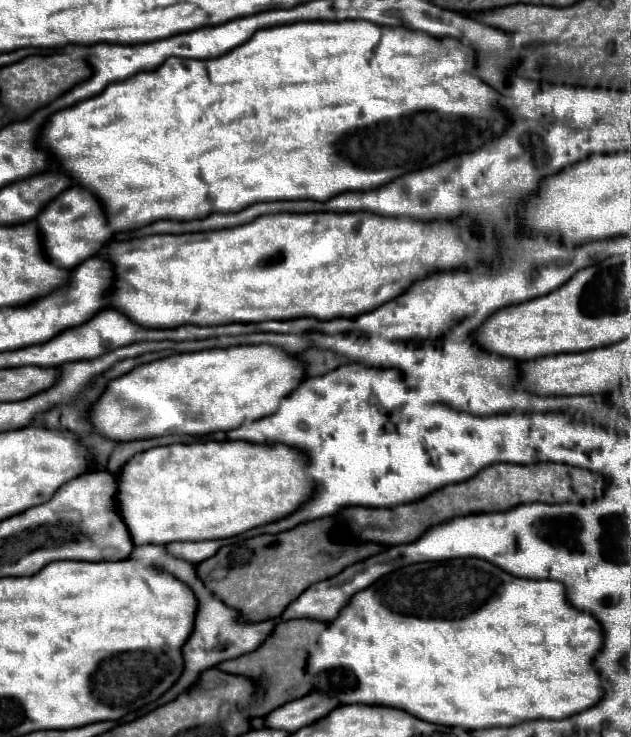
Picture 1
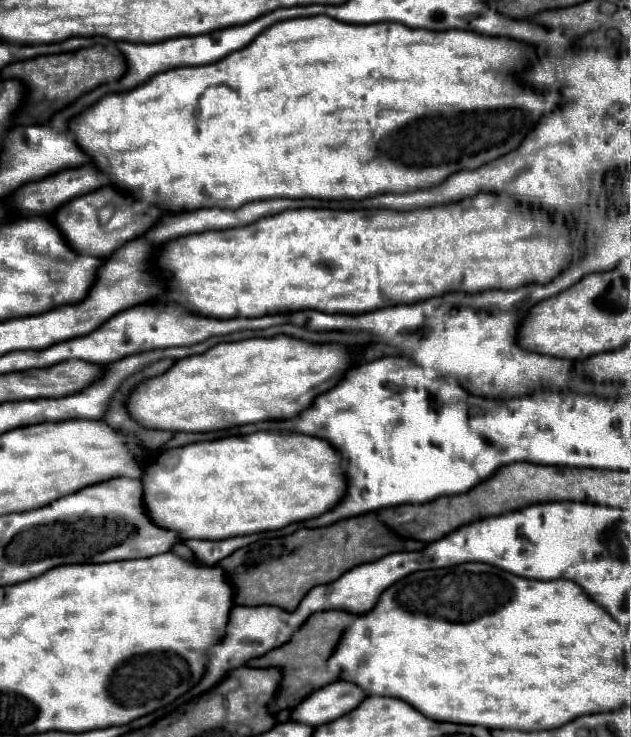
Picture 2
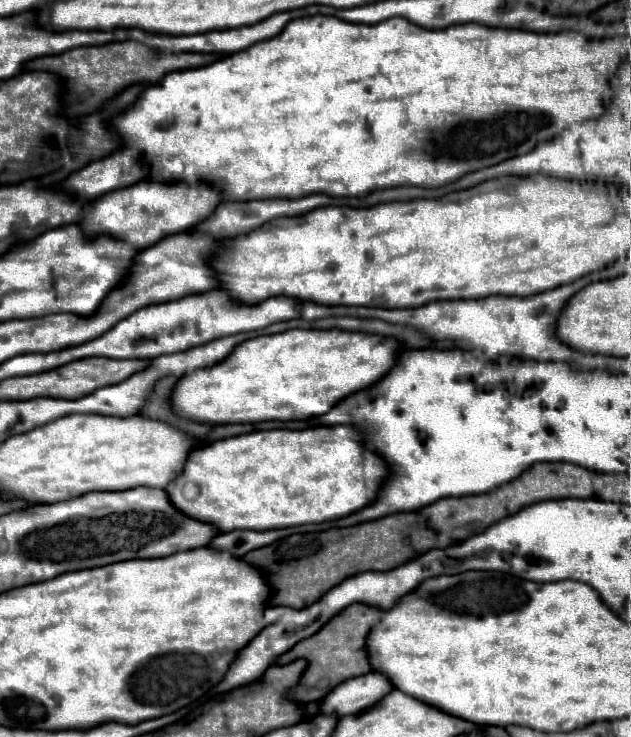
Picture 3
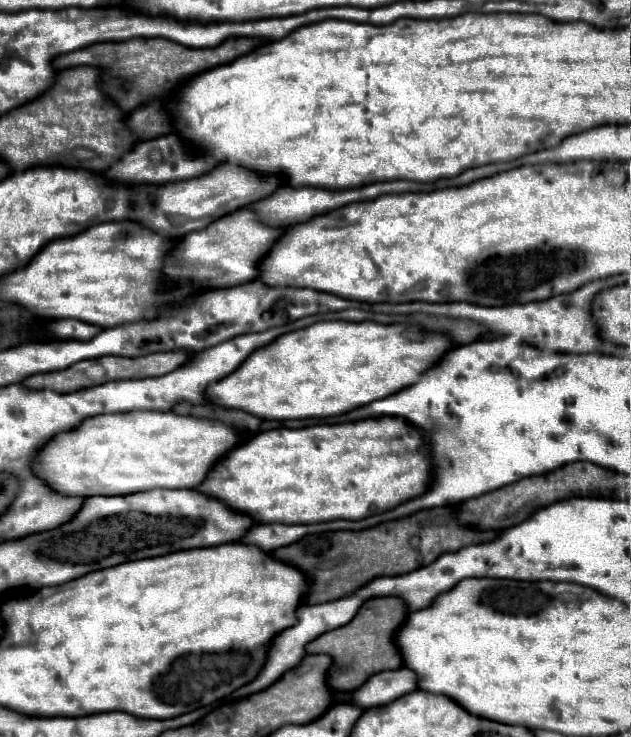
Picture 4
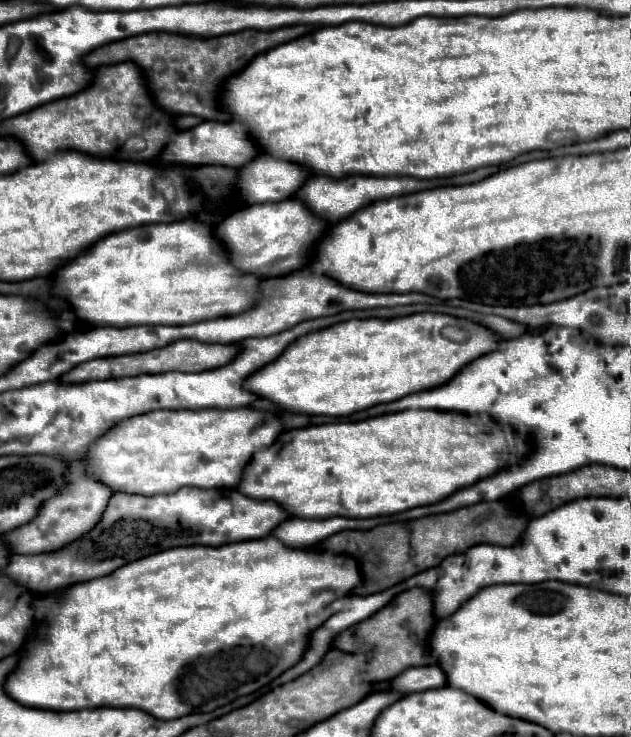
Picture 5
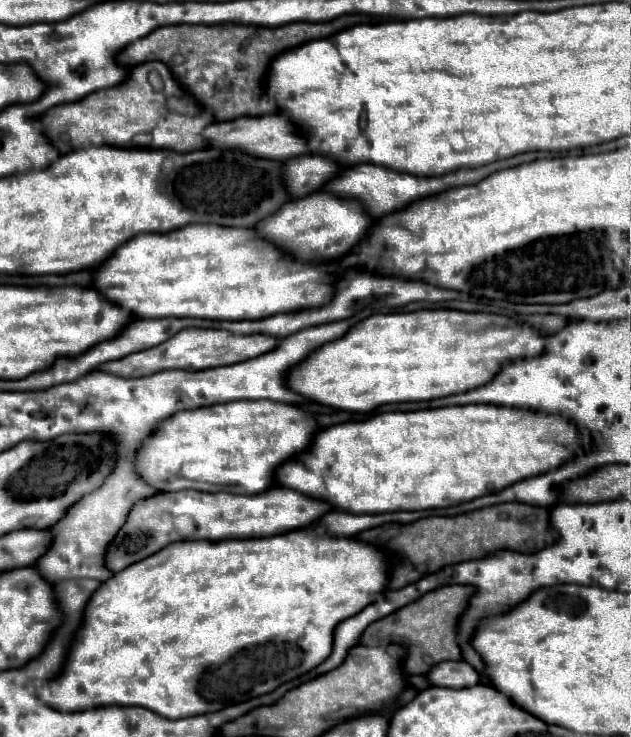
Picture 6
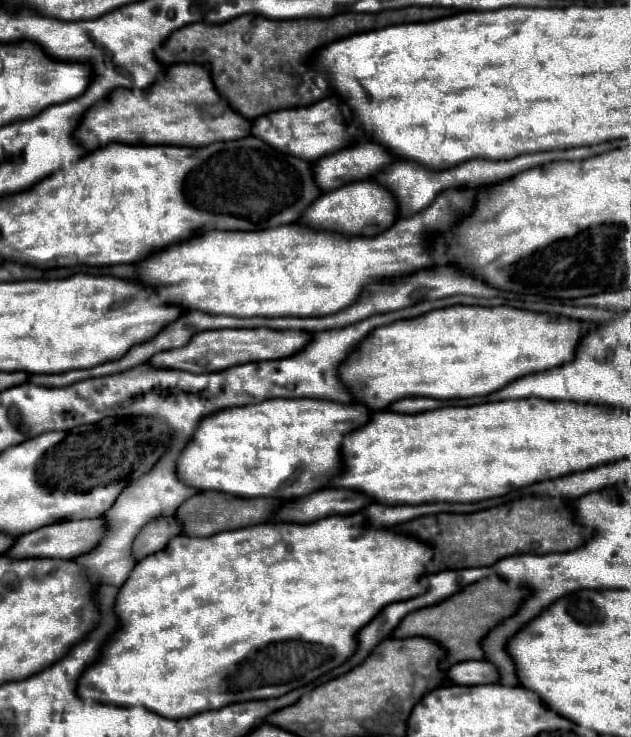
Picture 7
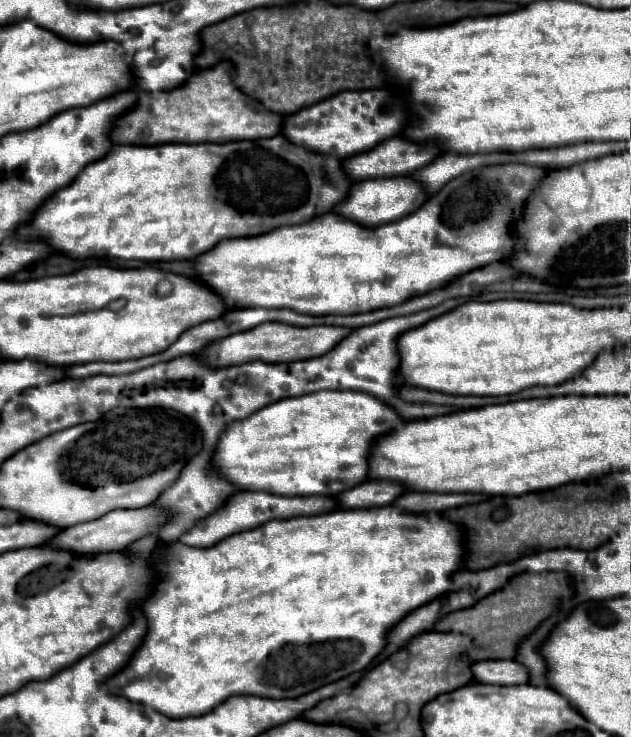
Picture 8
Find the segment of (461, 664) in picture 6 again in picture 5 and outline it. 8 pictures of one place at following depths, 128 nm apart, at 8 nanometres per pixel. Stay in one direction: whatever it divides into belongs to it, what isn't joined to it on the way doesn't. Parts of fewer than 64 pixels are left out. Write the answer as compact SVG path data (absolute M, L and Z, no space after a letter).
M418 666L402 672L398 678L392 680L392 690L412 694L412 692L422 692L430 688L442 688L446 686L446 674L440 670L440 666Z

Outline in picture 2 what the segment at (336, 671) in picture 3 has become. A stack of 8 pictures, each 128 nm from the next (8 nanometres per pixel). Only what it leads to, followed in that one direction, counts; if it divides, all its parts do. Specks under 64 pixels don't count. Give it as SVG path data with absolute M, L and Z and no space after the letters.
M326 610L326 612L314 614L300 628L296 638L292 638L290 642L286 642L284 646L280 646L276 650L268 652L264 658L254 658L248 662L248 666L252 666L252 668L266 668L266 666L270 666L270 662L274 668L284 668L284 686L280 686L280 696L278 696L280 702L274 702L270 706L272 712L290 708L290 698L292 698L292 708L296 708L314 690L336 680L336 674L328 672L328 668L326 668L326 660L332 656L344 628L348 624L352 624L352 620L356 620L356 614L350 614L344 610Z

